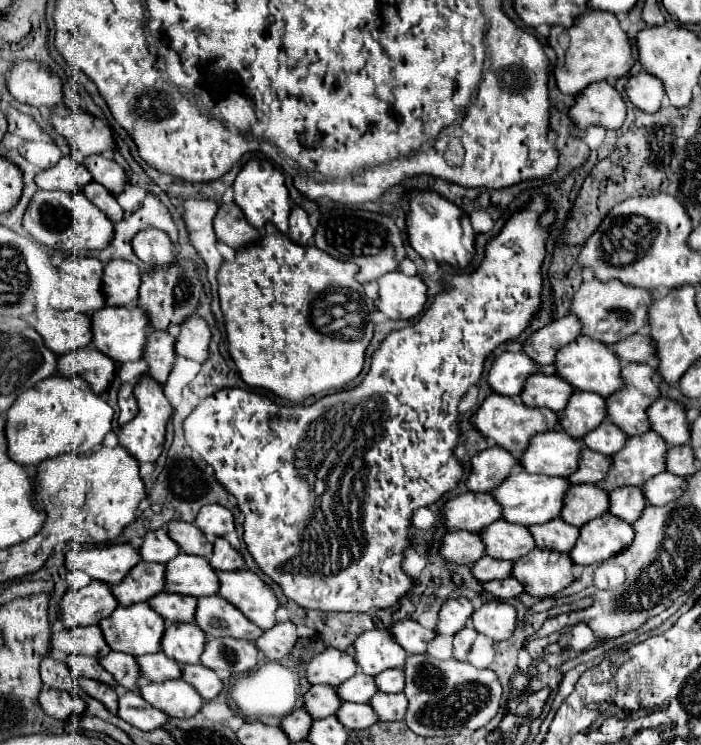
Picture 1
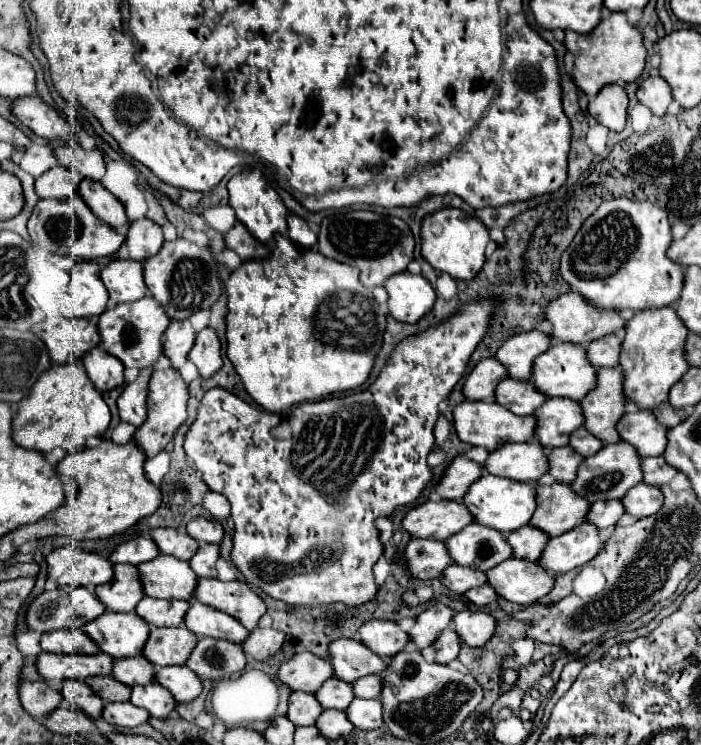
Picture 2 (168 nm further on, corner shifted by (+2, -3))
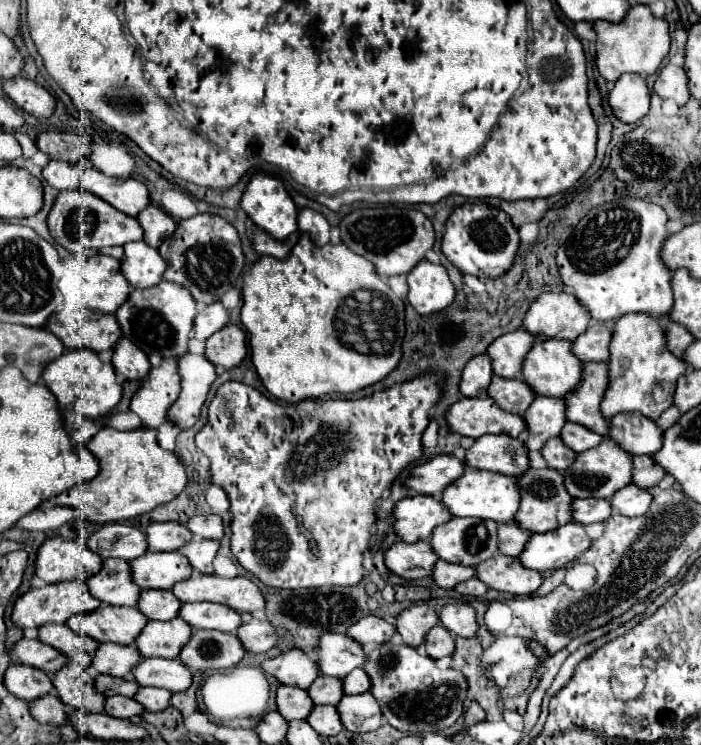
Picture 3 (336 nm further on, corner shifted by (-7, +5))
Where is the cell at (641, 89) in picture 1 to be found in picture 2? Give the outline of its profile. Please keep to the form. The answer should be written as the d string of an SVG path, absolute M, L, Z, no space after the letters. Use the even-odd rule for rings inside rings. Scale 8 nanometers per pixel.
M651 75L641 81L641 85L637 89L637 99L639 99L639 103L647 105L653 111L653 115L659 115L659 117L665 115L669 103L673 101L667 81L659 75Z

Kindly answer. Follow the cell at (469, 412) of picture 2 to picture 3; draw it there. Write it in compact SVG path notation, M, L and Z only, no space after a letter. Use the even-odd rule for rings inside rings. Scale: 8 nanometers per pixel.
M490 397L460 399L446 411L446 423L452 433L504 433L518 437L524 431L524 419L496 407Z

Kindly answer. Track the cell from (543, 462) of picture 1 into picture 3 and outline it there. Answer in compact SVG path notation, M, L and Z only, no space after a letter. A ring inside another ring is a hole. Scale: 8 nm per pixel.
M484 435L466 451L464 463L474 469L516 477L528 469L528 451L520 439Z

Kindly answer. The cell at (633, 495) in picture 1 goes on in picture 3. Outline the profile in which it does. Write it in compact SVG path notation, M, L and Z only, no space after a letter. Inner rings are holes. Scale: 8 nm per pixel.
M572 499L572 521L580 525L590 525L606 521L612 515L610 501L592 501L592 499Z

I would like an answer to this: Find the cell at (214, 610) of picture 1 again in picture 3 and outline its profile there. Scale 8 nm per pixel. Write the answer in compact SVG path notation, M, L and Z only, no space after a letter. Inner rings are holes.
M184 603L178 613L194 629L212 629L236 633L242 619L240 615L218 603Z

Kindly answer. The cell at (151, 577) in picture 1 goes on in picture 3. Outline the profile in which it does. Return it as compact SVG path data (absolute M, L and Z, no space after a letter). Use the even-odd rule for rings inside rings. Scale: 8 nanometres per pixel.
M120 559L102 561L102 569L86 579L90 593L104 605L134 607L140 597L140 587L134 585L128 563Z

